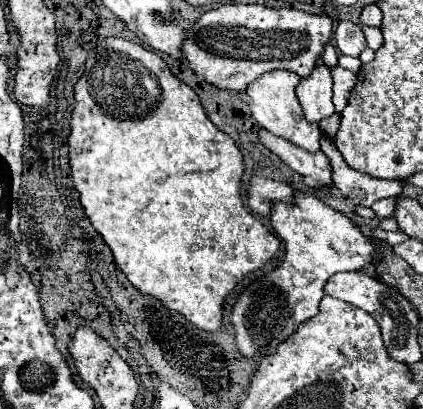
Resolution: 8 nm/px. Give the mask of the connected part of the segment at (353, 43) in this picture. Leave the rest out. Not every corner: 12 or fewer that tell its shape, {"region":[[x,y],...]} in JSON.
{"region":[[339,21],[335,41],[341,53],[359,57],[367,47],[361,27]]}

